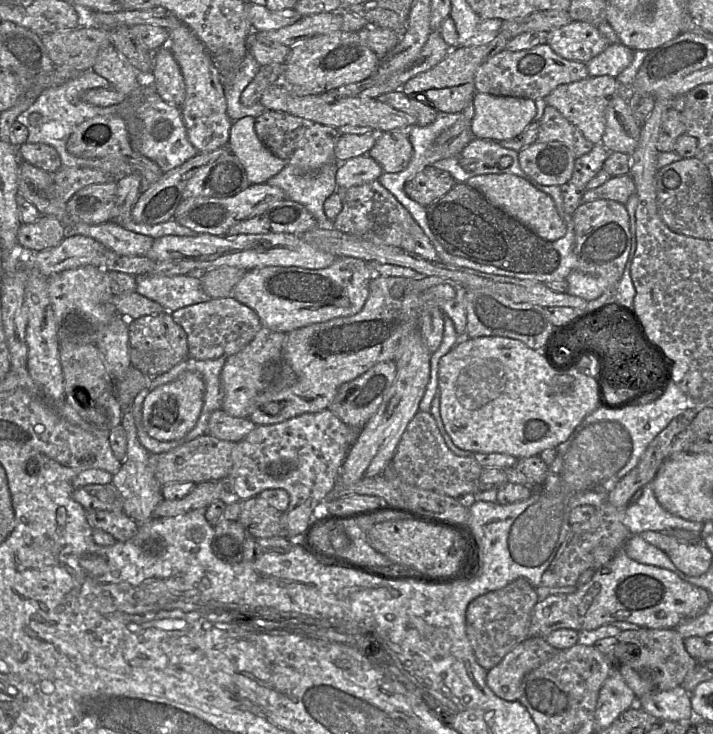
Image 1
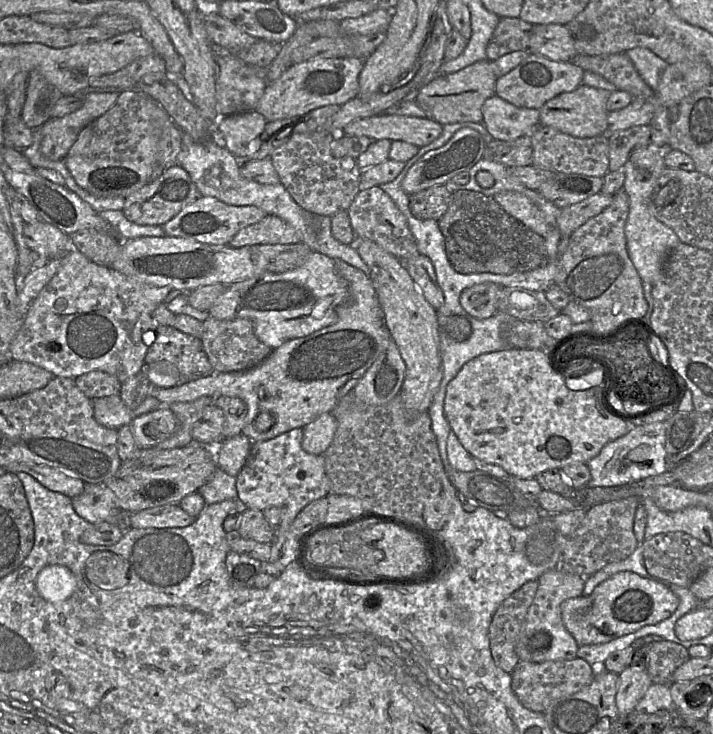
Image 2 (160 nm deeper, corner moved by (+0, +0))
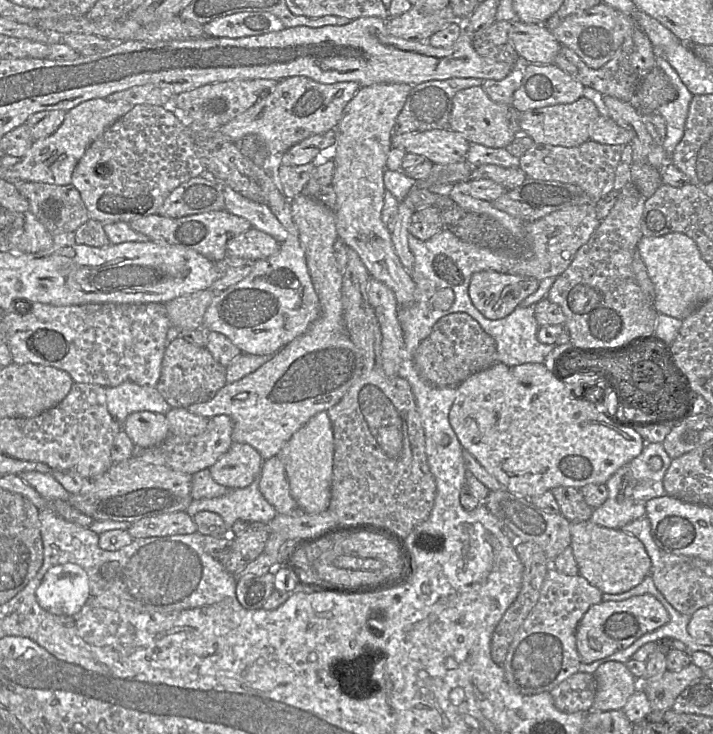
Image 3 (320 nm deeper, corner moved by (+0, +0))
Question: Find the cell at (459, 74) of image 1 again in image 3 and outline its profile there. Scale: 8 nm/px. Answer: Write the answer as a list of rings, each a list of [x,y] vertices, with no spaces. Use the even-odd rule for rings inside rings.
[[[482,85],[471,86],[456,93],[449,128],[462,134],[469,142],[491,148],[507,148],[517,136],[511,123],[511,107],[491,100]]]

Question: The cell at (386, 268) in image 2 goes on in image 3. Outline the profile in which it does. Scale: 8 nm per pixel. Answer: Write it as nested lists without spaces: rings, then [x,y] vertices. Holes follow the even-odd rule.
[[[379,83],[360,87],[334,128],[335,144],[330,154],[335,163],[331,185],[336,193],[336,206],[332,211],[335,214],[338,238],[357,253],[371,278],[381,281],[393,291],[398,308],[407,307],[413,303],[416,284],[397,256],[391,239],[391,231],[382,221],[386,192],[383,176],[388,153],[393,147],[393,128],[412,88],[412,85],[406,83]]]

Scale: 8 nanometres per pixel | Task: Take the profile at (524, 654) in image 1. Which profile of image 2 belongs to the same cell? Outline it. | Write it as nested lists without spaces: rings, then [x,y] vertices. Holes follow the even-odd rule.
[[[579,657],[542,663],[519,661],[511,672],[511,688],[524,707],[543,713],[551,701],[582,690],[592,682],[594,676],[595,669]]]

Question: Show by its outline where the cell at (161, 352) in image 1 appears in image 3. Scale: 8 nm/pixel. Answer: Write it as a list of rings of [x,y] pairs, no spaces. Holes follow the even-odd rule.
[[[180,336],[167,343],[161,375],[155,388],[171,407],[187,408],[195,403],[209,401],[226,384],[226,368],[206,348],[189,343]]]

